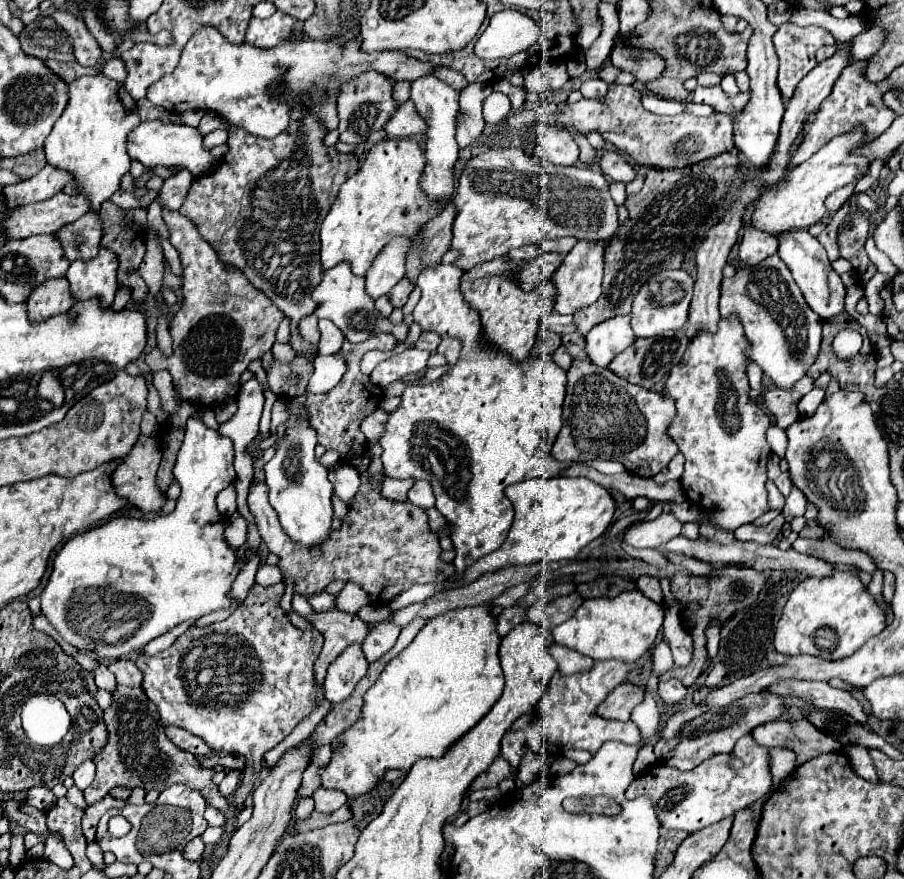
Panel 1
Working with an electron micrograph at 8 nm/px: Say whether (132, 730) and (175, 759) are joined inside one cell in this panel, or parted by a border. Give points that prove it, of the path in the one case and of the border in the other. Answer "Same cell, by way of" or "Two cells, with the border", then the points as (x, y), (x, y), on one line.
Same cell, by way of (166, 758)

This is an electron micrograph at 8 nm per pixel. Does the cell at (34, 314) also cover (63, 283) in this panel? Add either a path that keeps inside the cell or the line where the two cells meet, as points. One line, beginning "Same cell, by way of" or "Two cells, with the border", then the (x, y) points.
Same cell, by way of (35, 311), (47, 309)

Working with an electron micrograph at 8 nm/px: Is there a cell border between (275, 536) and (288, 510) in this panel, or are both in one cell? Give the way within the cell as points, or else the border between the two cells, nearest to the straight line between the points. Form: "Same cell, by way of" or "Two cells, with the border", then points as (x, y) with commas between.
Two cells, with the border (269, 491), (269, 502), (277, 511), (279, 522), (285, 531), (286, 537), (289, 537), (290, 541), (294, 542), (294, 545), (302, 546)

